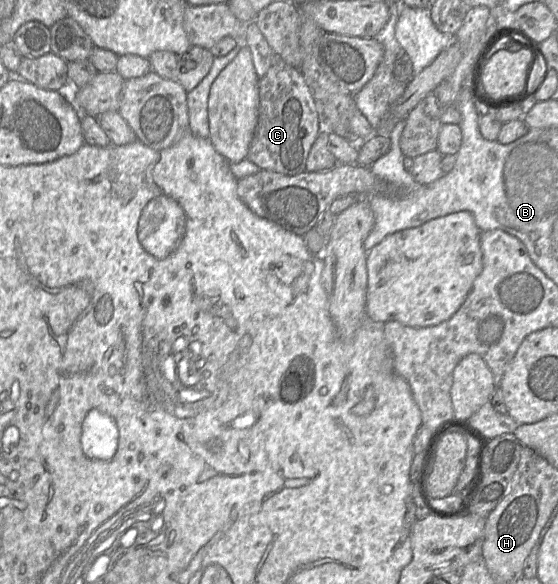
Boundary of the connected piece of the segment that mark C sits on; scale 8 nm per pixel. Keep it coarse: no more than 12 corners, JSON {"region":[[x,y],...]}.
{"region":[[255,22],[244,39],[260,98],[246,158],[303,173],[323,129],[301,71]]}

